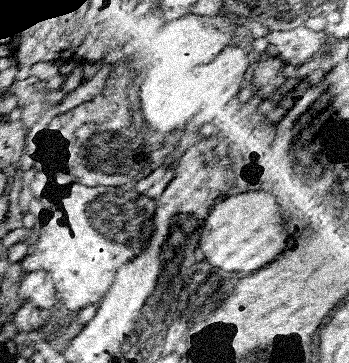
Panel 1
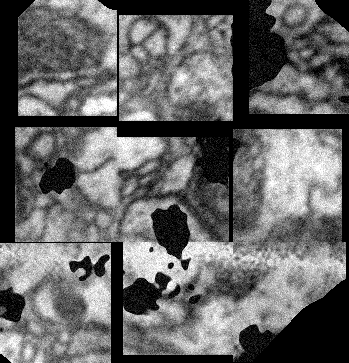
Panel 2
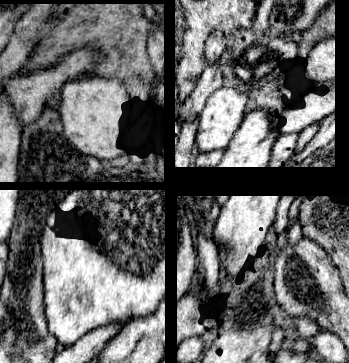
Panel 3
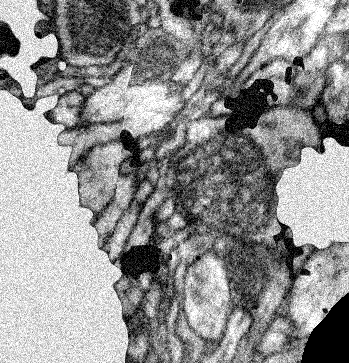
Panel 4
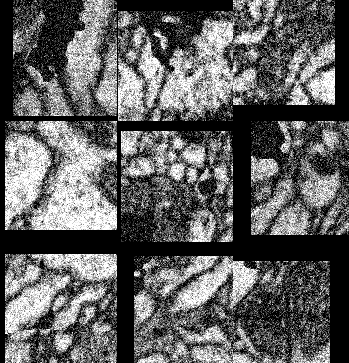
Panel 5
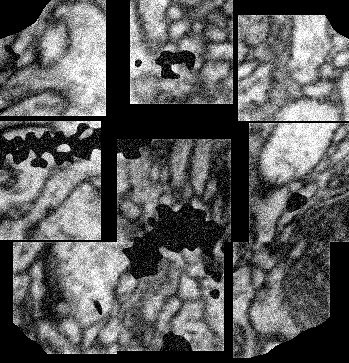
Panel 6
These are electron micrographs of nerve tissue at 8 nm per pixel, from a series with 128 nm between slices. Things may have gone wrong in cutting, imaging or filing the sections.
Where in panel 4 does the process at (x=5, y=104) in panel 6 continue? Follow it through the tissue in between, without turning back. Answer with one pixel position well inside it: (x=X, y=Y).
(x=264, y=176)

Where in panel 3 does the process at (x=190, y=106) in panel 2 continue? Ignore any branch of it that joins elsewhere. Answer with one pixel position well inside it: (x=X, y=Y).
(x=131, y=358)

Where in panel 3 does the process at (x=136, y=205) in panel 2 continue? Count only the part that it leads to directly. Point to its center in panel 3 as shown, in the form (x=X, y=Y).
(x=210, y=79)

